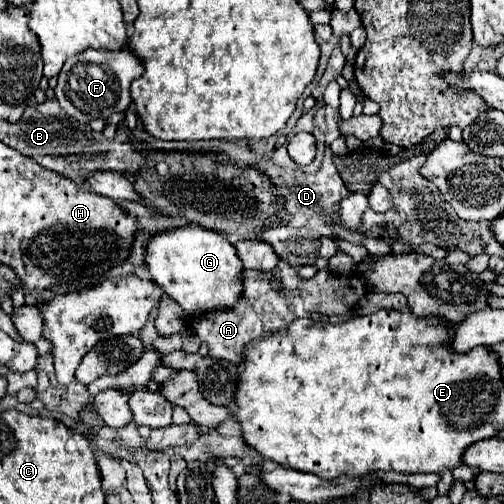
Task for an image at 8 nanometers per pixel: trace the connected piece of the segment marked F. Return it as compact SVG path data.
M93 50L69 58L61 72L55 88L55 98L61 108L79 122L91 122L97 118L109 118L115 112L125 112L131 106L129 86L135 78L143 74L143 64L133 52L127 50Z

